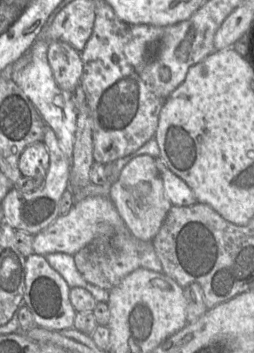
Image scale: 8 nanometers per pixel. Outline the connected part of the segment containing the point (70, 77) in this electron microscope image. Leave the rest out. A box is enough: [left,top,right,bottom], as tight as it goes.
[47,40,83,93]

